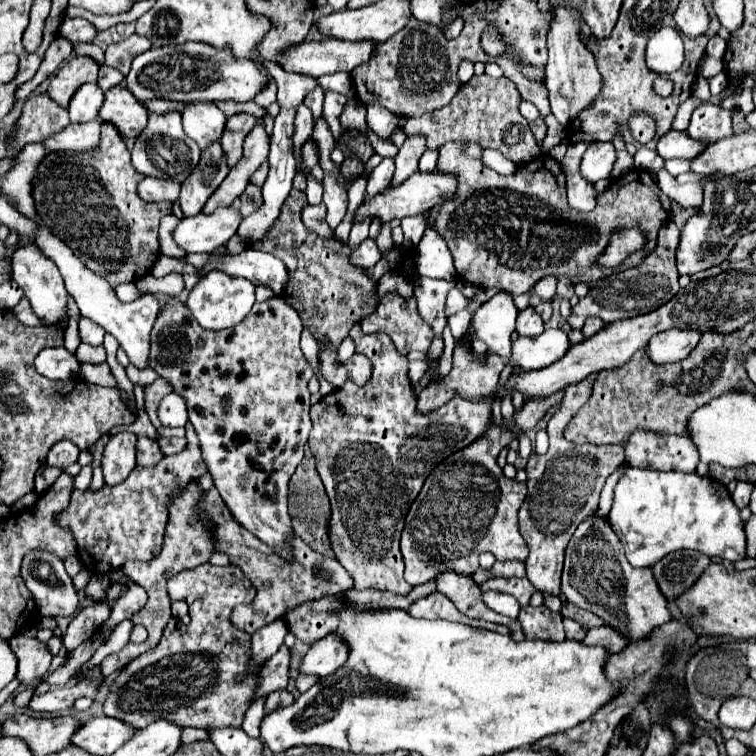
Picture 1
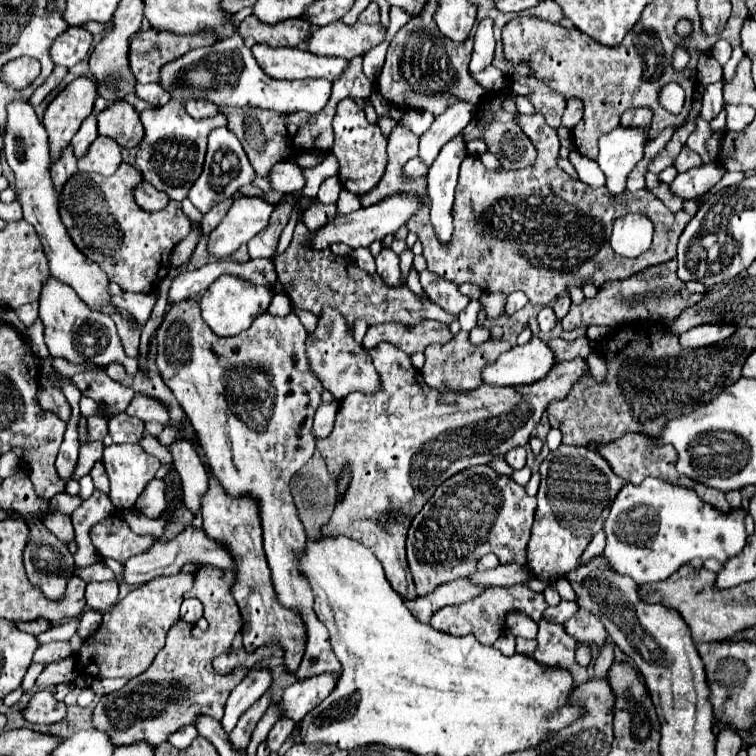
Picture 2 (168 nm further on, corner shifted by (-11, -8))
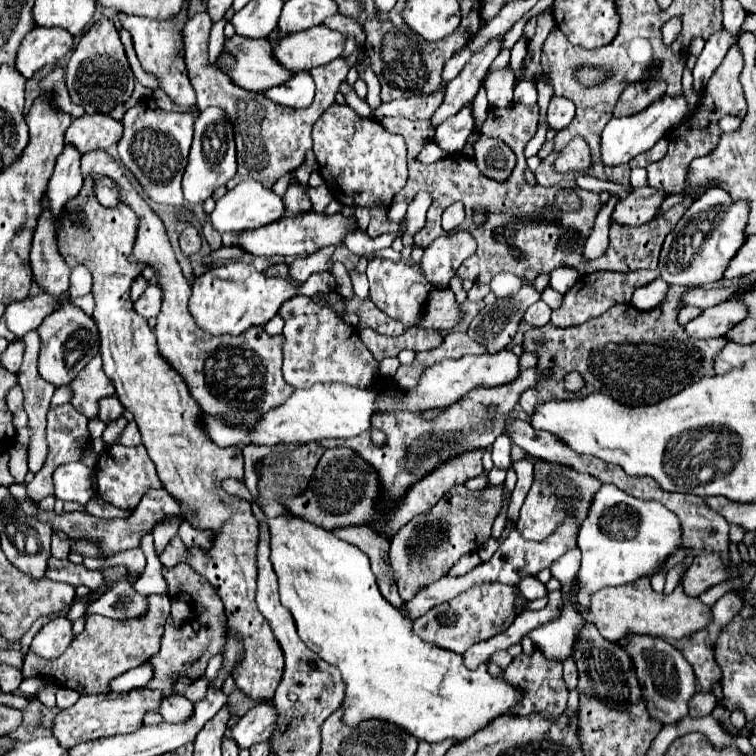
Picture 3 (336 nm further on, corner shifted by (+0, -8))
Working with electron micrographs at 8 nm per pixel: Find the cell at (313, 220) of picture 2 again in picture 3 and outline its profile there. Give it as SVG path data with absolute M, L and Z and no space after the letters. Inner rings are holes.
M289 185L285 197L285 217L293 217L293 215L303 215L311 211L311 199L307 195L307 185Z

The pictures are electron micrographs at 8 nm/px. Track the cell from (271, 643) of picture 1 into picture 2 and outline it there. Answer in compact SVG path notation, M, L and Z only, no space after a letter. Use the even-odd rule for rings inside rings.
M268 669L250 671L246 675L246 679L230 693L224 717L220 721L226 733L230 733L236 727L240 715L244 711L248 711L248 707L252 707L266 693L266 689L270 687L270 683L272 683L272 677L270 677Z

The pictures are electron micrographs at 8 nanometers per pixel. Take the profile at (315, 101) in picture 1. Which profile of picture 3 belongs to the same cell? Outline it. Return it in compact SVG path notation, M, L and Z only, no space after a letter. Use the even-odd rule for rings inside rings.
M199 13L193 19L189 19L183 27L183 39L185 39L185 65L189 67L189 79L193 89L197 91L197 107L203 111L205 107L219 107L229 117L233 131L235 131L235 143L237 143L237 175L227 183L227 189L235 187L237 183L245 179L259 181L263 187L271 189L273 183L283 177L289 171L295 171L303 161L305 153L313 149L311 129L315 121L321 117L321 113L335 101L335 93L339 91L341 83L345 81L349 67L357 61L359 53L363 51L363 45L359 45L349 57L333 59L333 63L315 67L309 72L316 85L315 99L311 107L307 109L289 109L281 107L269 99L265 99L263 93L253 93L237 87L233 79L221 71L217 71L213 65L209 65L207 59L207 45L209 45L209 31L211 31L211 19L207 13Z

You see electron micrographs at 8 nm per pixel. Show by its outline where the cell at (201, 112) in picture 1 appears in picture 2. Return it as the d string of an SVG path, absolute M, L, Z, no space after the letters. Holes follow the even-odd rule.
M190 99L188 103L184 103L184 109L194 119L204 119L204 117L218 113L218 107L214 103L204 103L204 99Z

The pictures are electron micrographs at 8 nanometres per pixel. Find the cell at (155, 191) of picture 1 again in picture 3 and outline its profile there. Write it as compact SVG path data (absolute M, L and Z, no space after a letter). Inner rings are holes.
M95 175L95 195L99 199L101 205L105 207L117 207L121 201L119 201L119 187L113 179L109 177L101 177L101 175Z

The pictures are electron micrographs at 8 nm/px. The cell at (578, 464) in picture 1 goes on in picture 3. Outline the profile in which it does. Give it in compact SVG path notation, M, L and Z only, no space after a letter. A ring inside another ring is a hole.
M537 459L535 461L535 479L521 507L517 531L527 541L545 541L549 535L557 531L557 527L567 517L573 517L577 521L577 527L581 527L581 523L587 519L589 505L593 503L593 497L601 485L603 483L589 473L579 473L577 469L569 465Z

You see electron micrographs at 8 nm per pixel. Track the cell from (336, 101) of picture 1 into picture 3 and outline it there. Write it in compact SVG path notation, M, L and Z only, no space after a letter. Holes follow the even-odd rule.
M333 103L313 125L313 151L319 173L333 197L341 205L371 209L371 223L367 227L369 237L399 231L399 223L387 221L387 211L373 211L373 207L377 199L389 203L407 183L407 147L401 135L385 131L375 119L360 117L349 105Z

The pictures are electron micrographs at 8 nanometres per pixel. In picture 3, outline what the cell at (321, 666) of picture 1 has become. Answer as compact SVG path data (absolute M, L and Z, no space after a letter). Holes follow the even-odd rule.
M271 701L257 703L251 711L247 711L241 721L227 729L227 737L235 739L241 749L249 749L255 743L269 741L277 727L277 707Z

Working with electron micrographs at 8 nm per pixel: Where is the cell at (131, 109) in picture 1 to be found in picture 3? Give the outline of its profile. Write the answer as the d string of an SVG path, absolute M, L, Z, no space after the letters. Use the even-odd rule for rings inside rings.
M83 115L67 129L67 143L73 143L79 153L93 149L109 149L123 137L123 123L111 115Z

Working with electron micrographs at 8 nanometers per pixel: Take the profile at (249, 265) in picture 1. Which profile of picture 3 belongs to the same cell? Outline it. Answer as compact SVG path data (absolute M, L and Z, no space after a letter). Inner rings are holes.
M151 285L151 287L145 289L141 299L135 301L135 309L145 319L151 319L151 317L157 317L159 309L161 309L161 301L163 301L163 289L161 289L161 285Z

